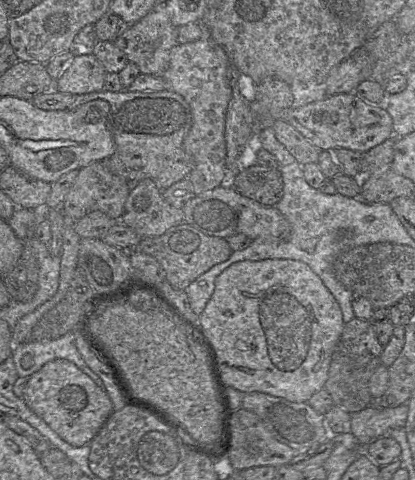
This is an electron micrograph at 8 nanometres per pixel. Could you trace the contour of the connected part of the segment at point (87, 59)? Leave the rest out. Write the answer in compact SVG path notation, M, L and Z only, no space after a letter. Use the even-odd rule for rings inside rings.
M72 51L75 51L75 55L60 77L55 80L54 88L58 92L69 94L87 94L104 90L107 72L96 57L91 51Z

